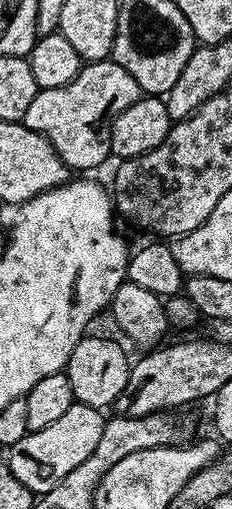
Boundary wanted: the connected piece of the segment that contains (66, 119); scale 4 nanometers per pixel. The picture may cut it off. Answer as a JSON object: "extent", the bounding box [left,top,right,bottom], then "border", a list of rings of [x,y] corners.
{"extent":[21,58,143,173],"border":[[[113,58],[95,59],[87,62],[68,85],[38,90],[21,122],[45,137],[71,172],[90,173],[93,167],[111,158],[110,126],[114,118],[143,95],[128,69],[114,62]]]}

